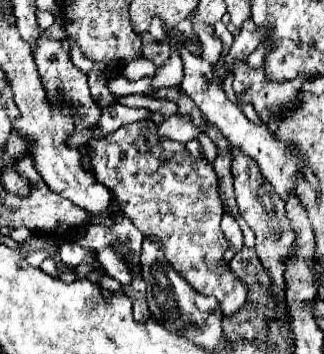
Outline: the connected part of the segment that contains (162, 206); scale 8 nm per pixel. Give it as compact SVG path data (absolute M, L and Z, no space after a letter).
M151 119L124 125L108 135L89 140L86 146L95 181L111 189L121 213L163 249L169 265L195 291L213 295L225 315L237 313L247 301L247 285L223 261L227 239L219 223L225 211L213 165L193 157L181 143L158 139Z

